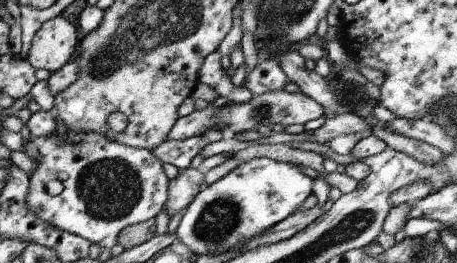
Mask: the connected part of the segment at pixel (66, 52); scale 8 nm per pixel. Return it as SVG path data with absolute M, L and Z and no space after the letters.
M60 16L48 19L33 35L25 61L35 70L55 72L71 59L79 37L78 31L67 19Z

